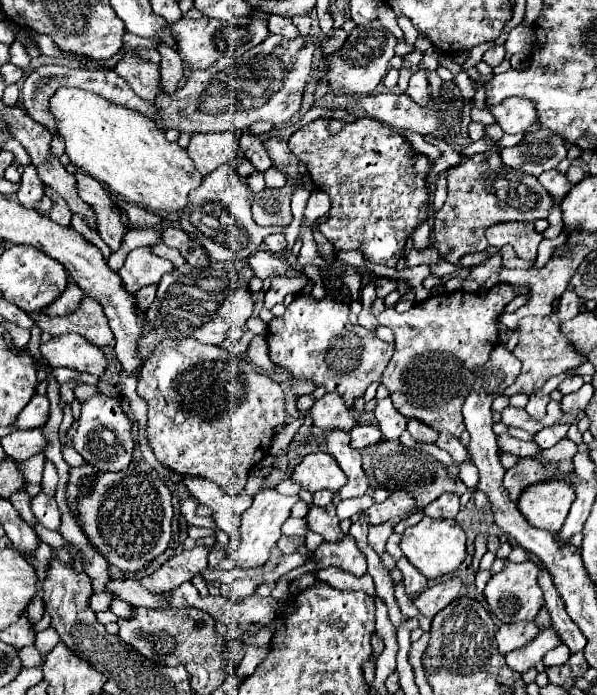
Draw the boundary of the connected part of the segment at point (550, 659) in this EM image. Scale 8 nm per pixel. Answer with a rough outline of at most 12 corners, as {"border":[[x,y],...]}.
{"border":[[561,643],[547,652],[542,661],[546,667],[566,663],[569,648]]}

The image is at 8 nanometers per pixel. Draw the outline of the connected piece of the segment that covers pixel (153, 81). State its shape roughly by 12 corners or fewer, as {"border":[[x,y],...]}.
{"border":[[134,50],[114,72],[140,98],[154,104],[160,90],[158,64],[144,62]]}

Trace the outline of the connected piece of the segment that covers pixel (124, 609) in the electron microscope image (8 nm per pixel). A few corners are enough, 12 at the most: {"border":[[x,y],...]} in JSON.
{"border":[[112,600],[112,614],[126,618],[132,612],[132,606],[124,600]]}

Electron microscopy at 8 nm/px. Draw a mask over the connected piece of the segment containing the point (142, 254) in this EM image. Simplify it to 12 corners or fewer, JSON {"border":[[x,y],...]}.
{"border":[[150,246],[134,248],[122,272],[126,288],[136,292],[174,266],[152,254]]}

